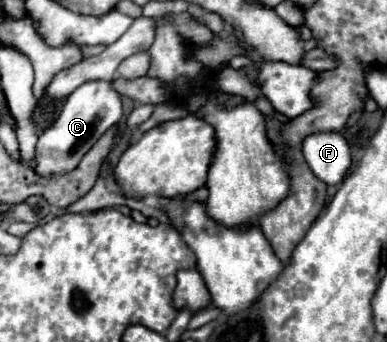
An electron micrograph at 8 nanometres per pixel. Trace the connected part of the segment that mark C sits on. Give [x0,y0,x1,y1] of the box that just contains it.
[35,80,121,178]

